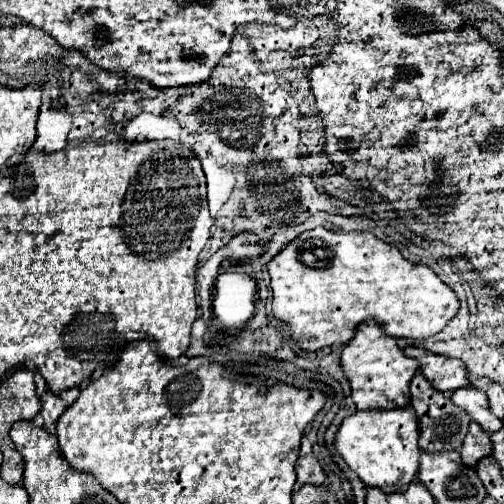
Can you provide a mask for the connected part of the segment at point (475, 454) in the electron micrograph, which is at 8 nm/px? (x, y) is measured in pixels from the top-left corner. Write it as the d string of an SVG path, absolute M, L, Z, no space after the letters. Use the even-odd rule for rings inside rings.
M472 423L470 429L468 429L468 435L466 435L466 439L464 439L464 445L462 445L460 453L462 453L464 465L476 467L482 457L488 457L488 455L492 453L490 435L484 433L484 431L480 429L480 425Z

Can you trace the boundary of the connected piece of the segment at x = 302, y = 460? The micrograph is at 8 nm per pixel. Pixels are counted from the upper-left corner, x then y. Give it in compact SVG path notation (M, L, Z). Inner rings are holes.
M302 455L302 457L298 457L296 473L298 473L298 481L300 483L322 485L324 479L326 479L324 469L320 467L320 463L318 463L318 459L314 455Z

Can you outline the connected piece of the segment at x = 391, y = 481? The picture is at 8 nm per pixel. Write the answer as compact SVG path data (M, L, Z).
M412 407L384 411L356 411L346 417L336 433L336 449L352 471L366 483L384 493L396 493L410 485L420 469L418 421Z

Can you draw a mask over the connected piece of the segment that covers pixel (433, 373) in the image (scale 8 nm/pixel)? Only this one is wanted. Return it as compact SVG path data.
M426 353L424 357L420 357L420 371L428 381L432 381L436 389L444 393L460 387L470 387L470 381L466 377L466 365L460 359Z

